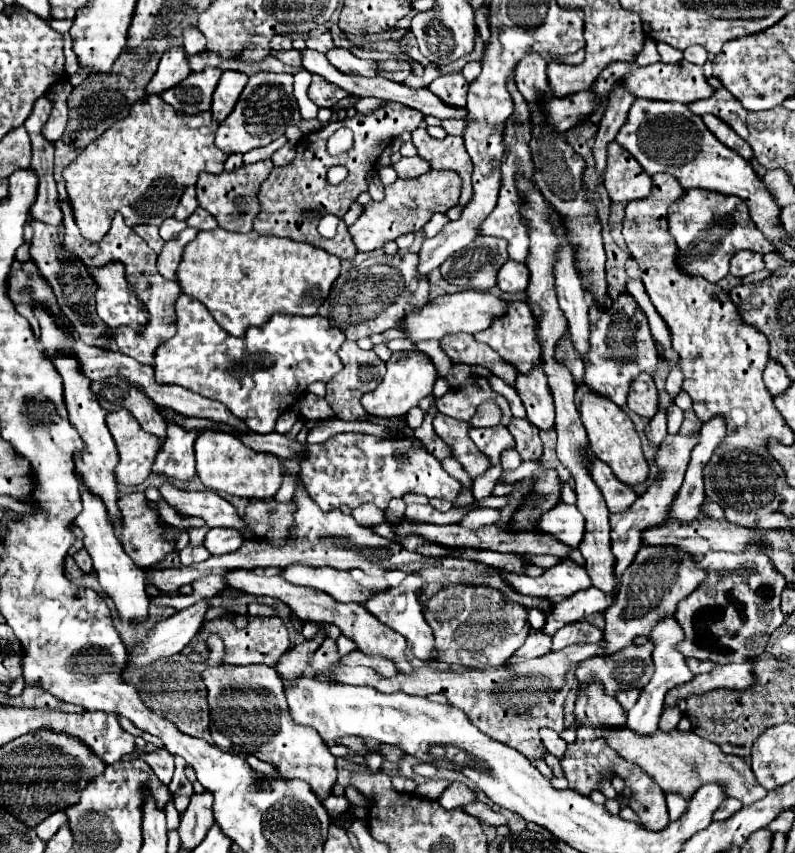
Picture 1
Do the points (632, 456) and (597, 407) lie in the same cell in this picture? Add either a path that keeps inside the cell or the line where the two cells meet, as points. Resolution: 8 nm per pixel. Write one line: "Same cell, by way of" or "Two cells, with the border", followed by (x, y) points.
Same cell, by way of (616, 433)

